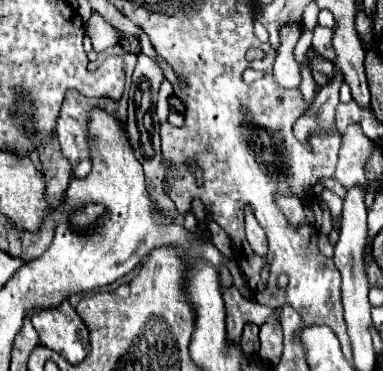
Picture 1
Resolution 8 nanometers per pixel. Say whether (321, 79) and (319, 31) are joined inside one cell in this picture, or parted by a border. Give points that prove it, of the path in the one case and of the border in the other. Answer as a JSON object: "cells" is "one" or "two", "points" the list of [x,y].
{"cells":"two","points":[[311,47],[314,48],[318,53],[320,53],[320,55],[323,56],[323,58],[326,58],[327,60],[330,60],[332,63],[335,64]]}

